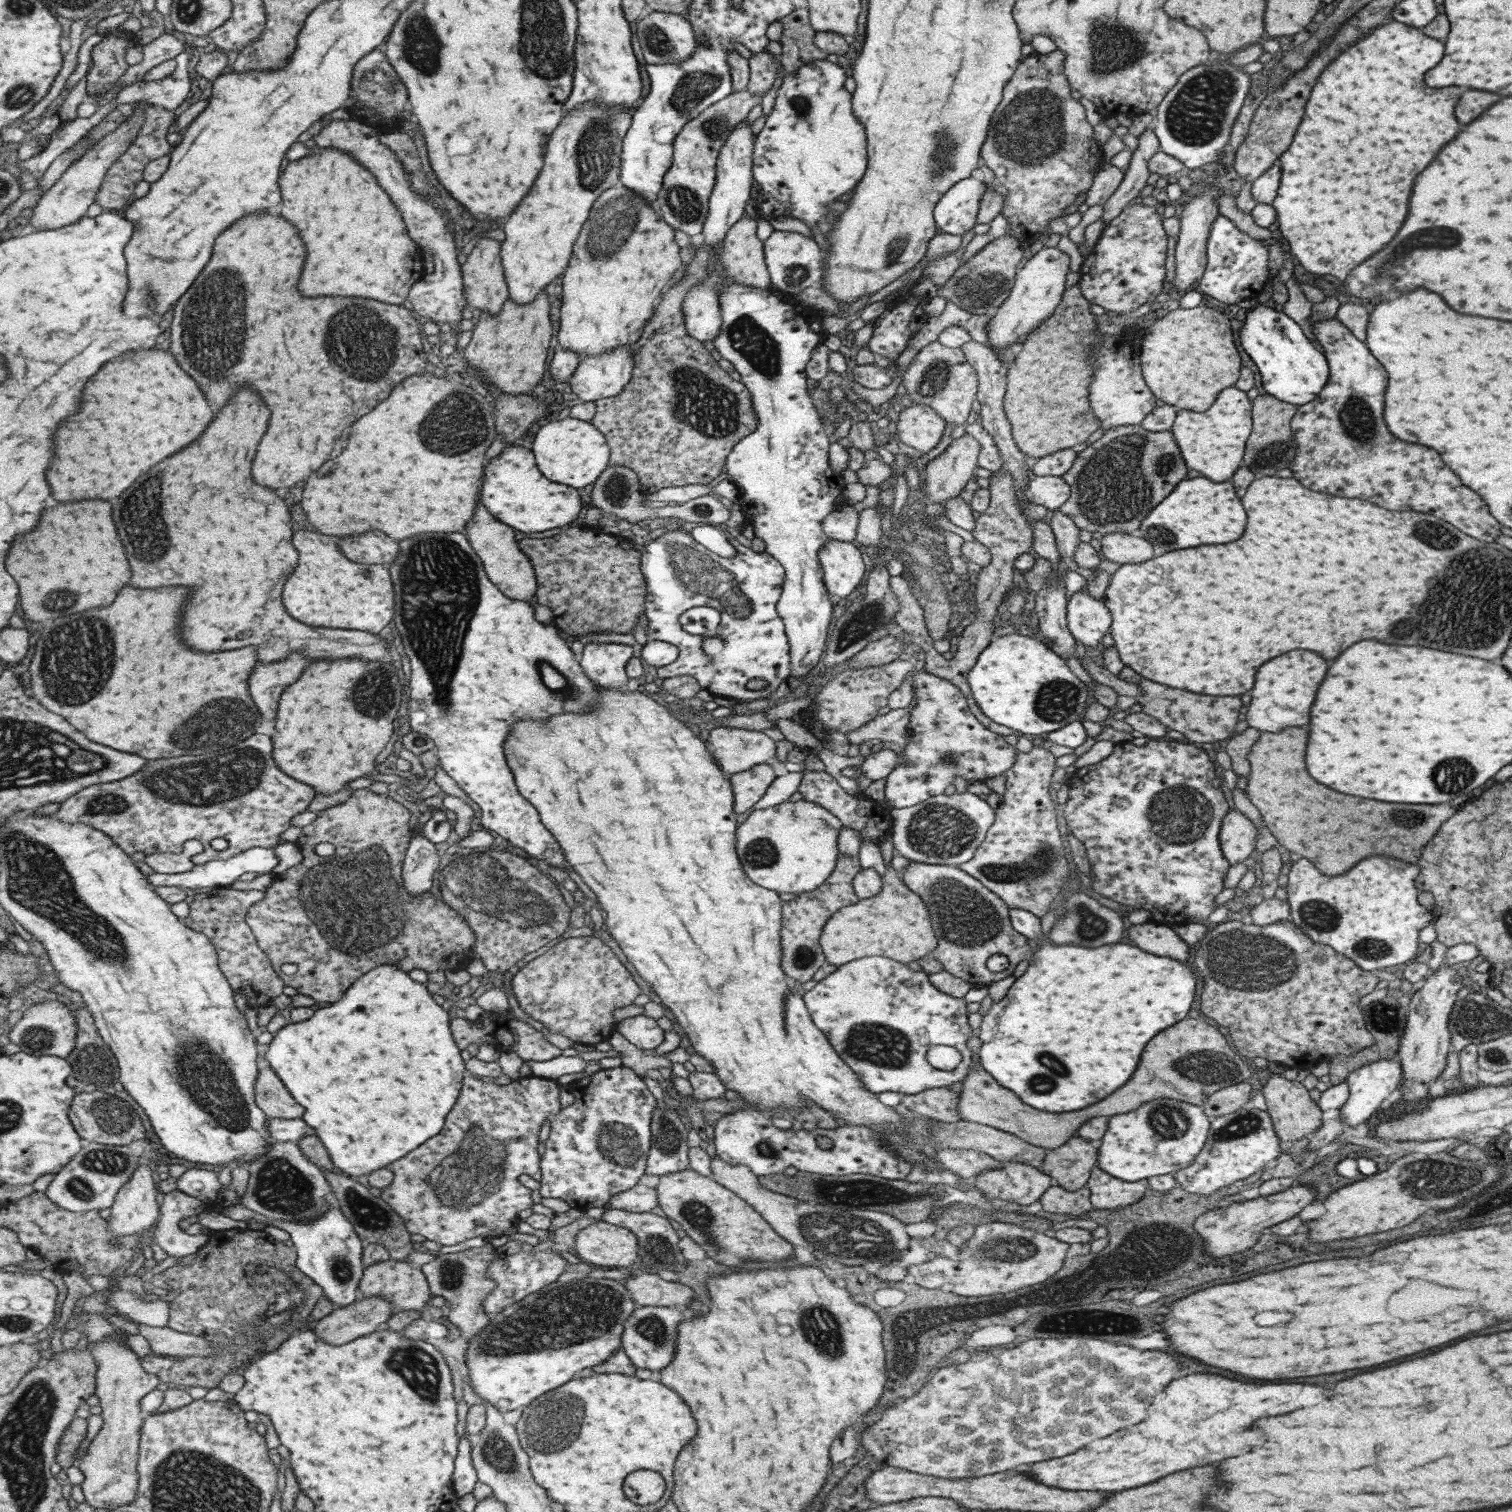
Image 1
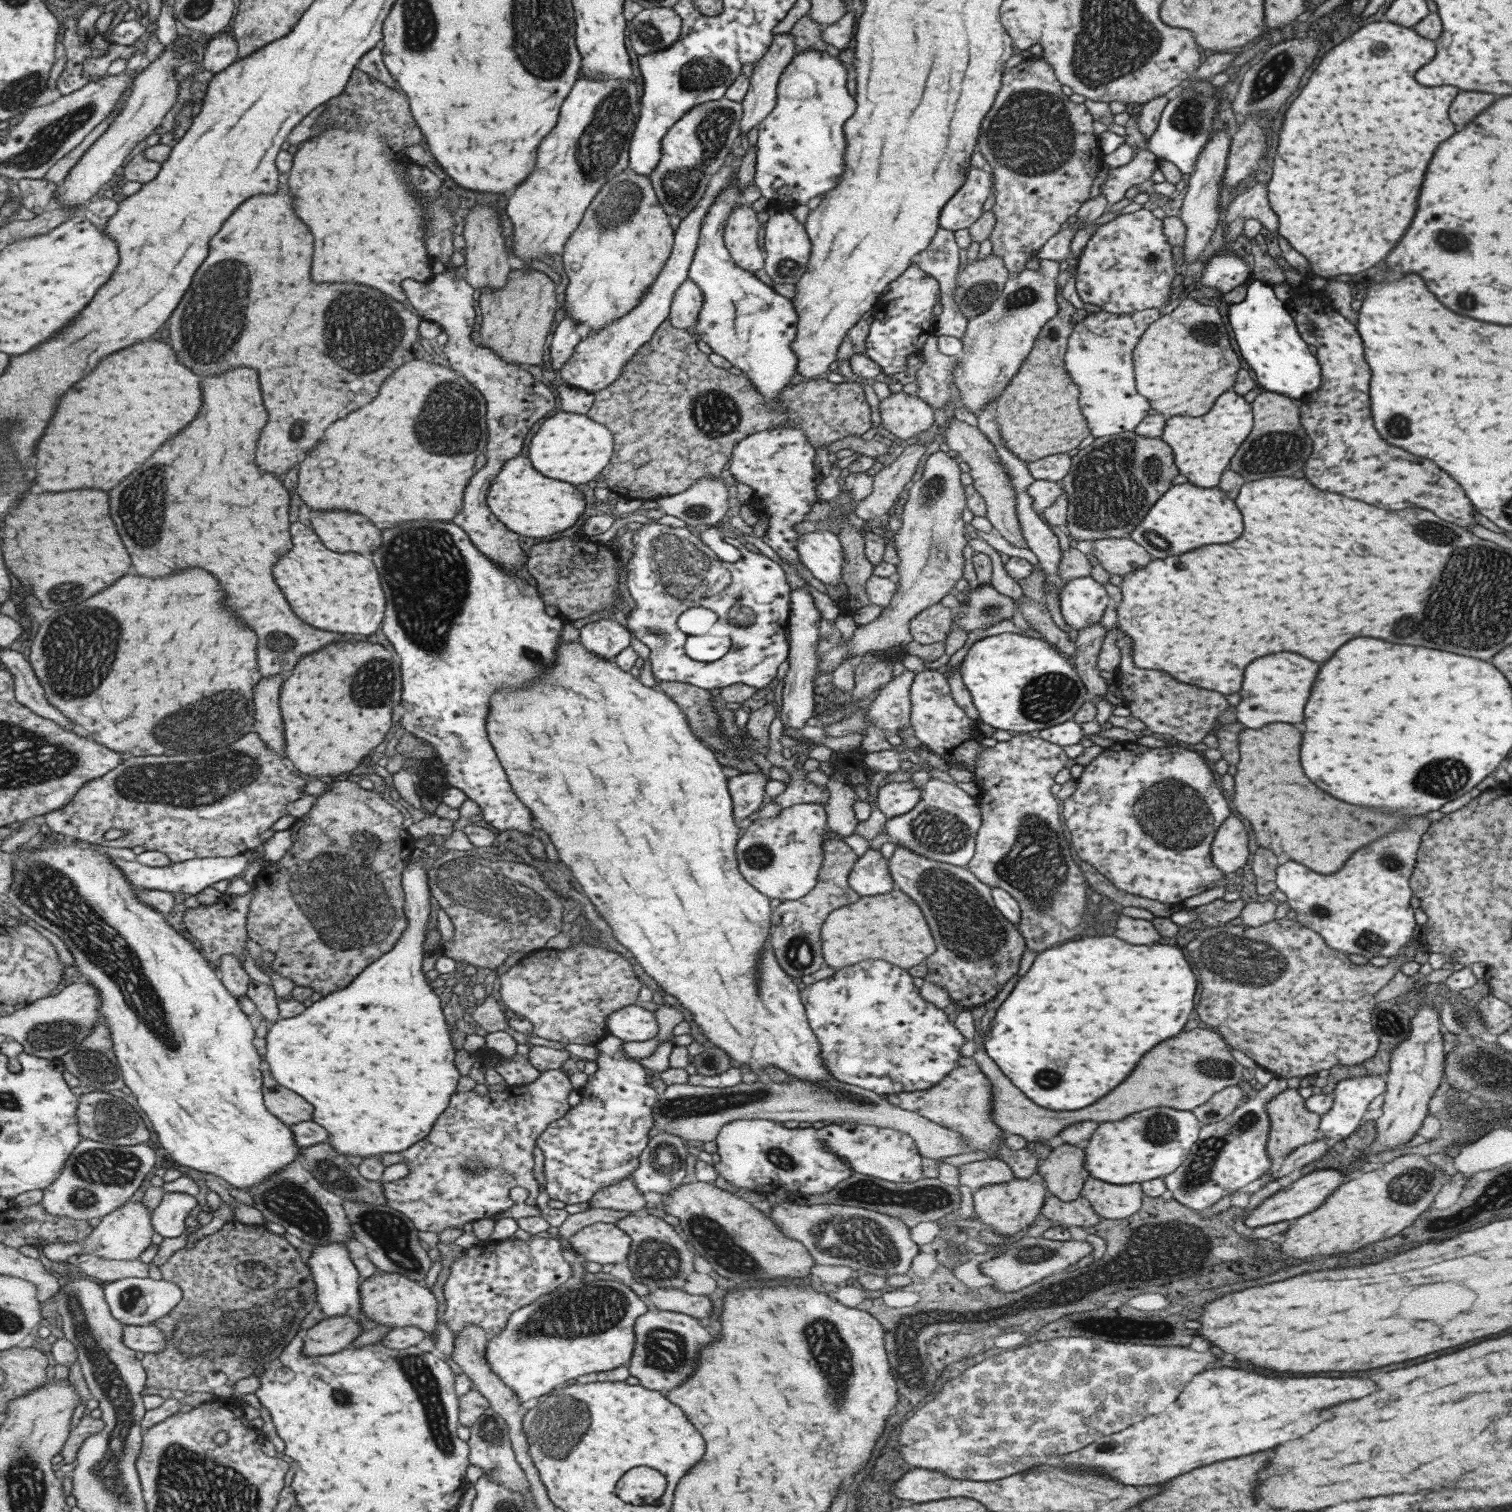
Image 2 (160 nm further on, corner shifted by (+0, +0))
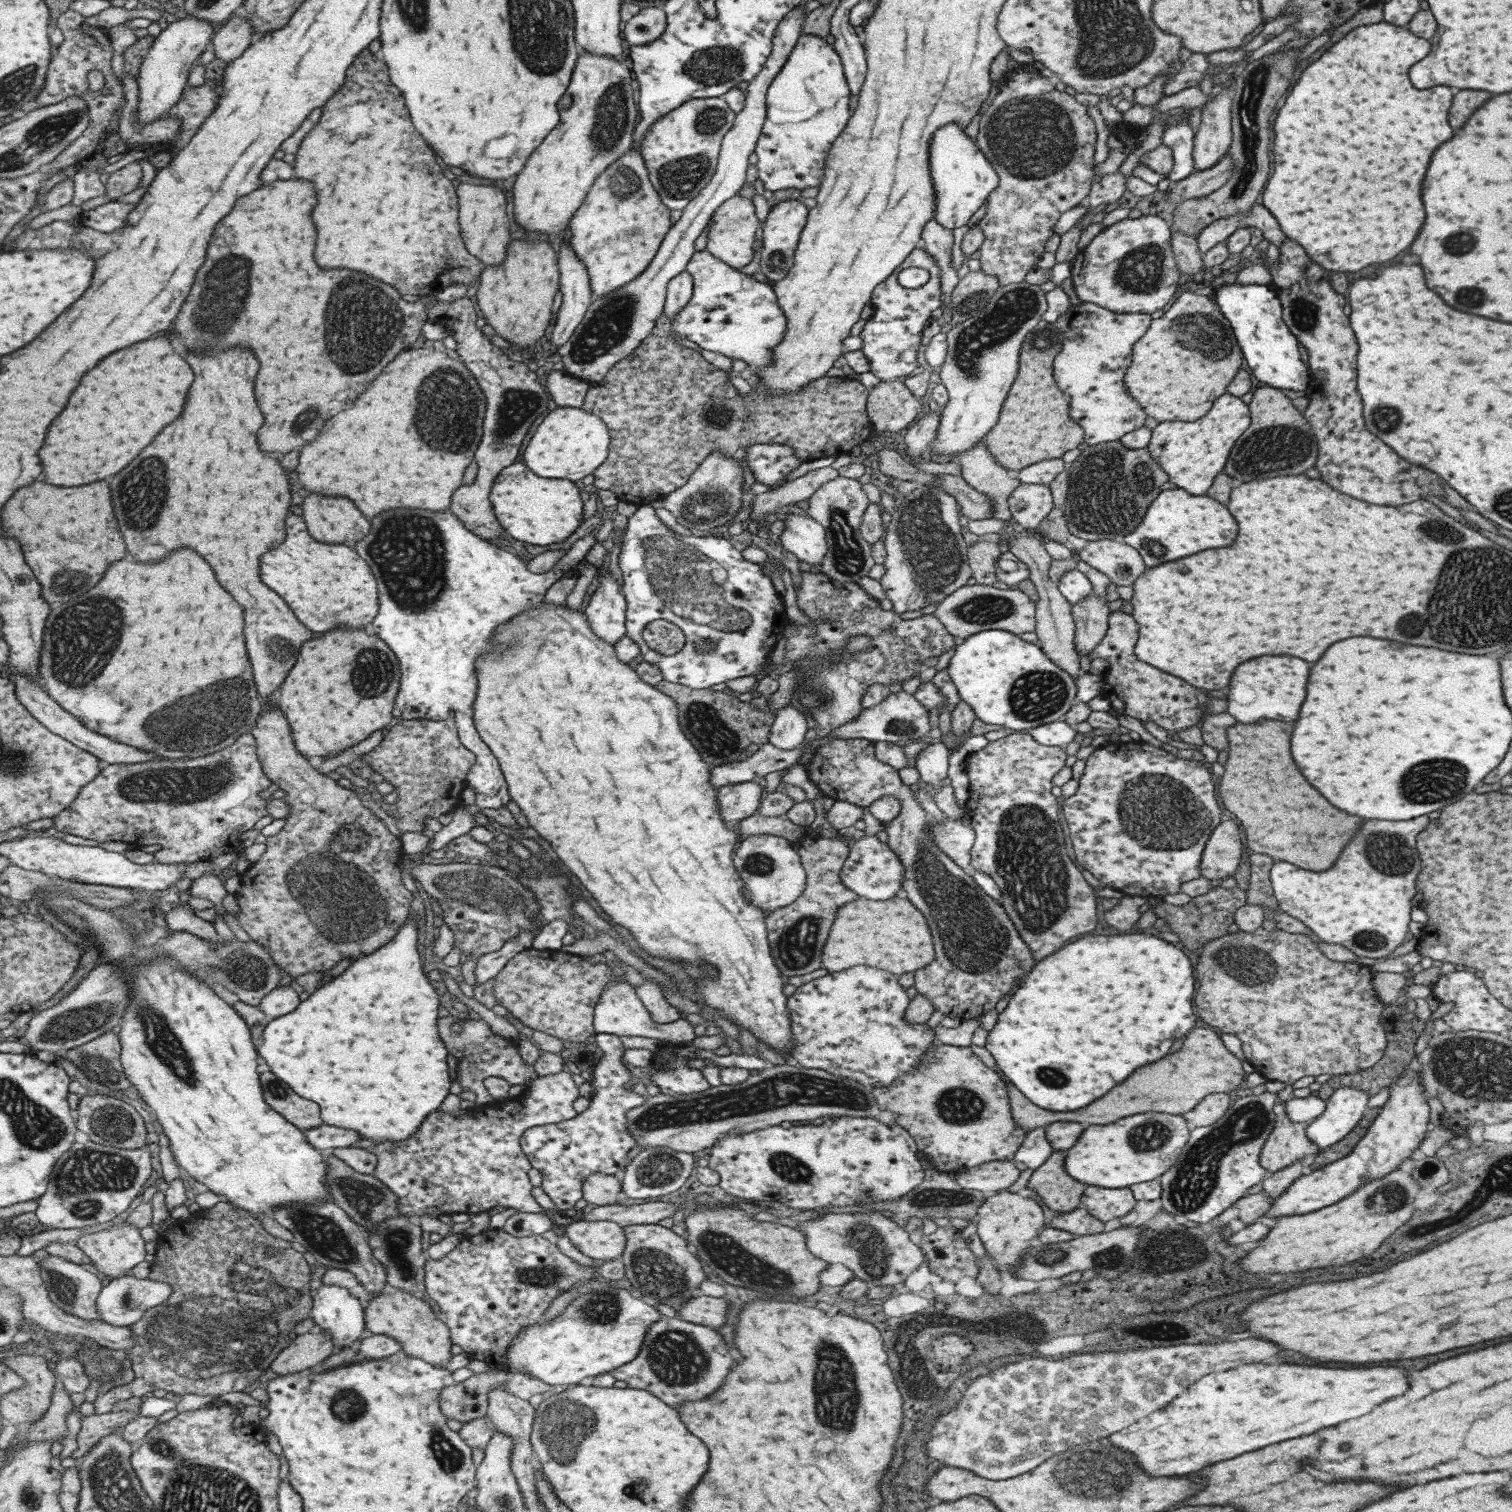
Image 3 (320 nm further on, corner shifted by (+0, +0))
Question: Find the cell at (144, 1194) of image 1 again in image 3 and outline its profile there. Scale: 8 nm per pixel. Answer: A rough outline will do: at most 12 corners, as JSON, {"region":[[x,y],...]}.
{"region":[[125,1220],[76,1245],[112,1281],[145,1262],[140,1229]]}

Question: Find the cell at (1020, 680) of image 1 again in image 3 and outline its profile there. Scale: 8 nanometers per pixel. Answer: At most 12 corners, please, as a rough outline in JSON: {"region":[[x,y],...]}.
{"region":[[1004,630],[958,641],[945,672],[974,718],[1061,720],[1074,679]]}

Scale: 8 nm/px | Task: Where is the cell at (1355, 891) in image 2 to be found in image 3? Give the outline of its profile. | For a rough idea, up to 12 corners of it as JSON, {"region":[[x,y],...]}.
{"region":[[1426,815],[1363,822],[1333,866],[1275,862],[1278,910],[1357,957],[1409,937]]}

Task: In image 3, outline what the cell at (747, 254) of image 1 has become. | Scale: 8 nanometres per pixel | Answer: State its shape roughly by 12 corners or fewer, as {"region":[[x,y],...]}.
{"region":[[735,195],[710,216],[704,249],[734,269],[753,258],[761,226]]}

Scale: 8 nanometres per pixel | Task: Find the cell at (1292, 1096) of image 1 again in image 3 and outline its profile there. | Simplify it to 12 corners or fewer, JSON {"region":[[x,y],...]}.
{"region":[[1284,1102],[1261,1147],[1258,1163],[1277,1172],[1319,1148],[1307,1140],[1307,1123],[1291,1122]]}

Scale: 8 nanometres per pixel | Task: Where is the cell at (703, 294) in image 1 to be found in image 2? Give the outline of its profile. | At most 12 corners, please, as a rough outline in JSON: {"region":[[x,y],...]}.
{"region":[[693,281],[673,293],[668,319],[695,328],[702,294]]}

